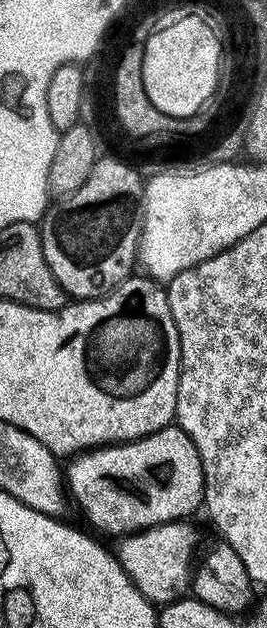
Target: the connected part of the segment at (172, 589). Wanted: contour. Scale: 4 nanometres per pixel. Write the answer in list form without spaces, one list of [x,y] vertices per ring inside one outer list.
[[[186,521],[163,523],[144,531],[132,532],[119,540],[117,559],[135,587],[154,605],[175,602],[189,588],[194,567],[192,555],[196,547],[196,533],[189,525]]]

